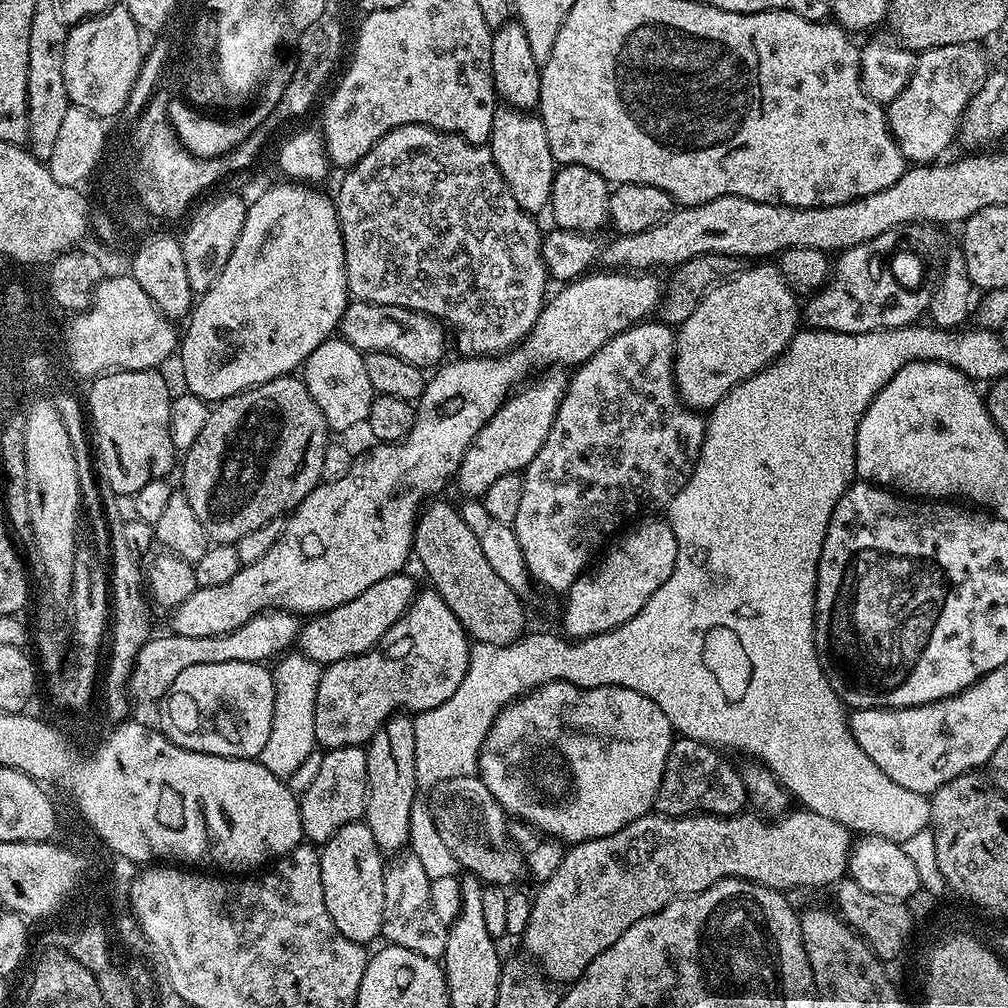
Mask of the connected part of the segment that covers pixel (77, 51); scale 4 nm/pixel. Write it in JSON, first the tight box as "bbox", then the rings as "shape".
{"bbox":[66,6,146,118],"shape":[[[113,6],[98,16],[82,20],[69,27],[66,38],[66,94],[75,107],[101,118],[116,116],[128,108],[133,88],[140,78],[141,65],[145,63],[146,48],[140,45],[142,30],[123,6]]]}

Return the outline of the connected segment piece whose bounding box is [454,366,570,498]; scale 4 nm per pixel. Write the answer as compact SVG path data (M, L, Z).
M553 366L543 374L537 375L527 386L513 391L504 401L494 418L490 418L490 422L482 426L474 442L470 442L460 463L460 471L454 477L454 484L460 487L464 498L484 497L486 490L490 490L490 485L502 478L502 474L523 473L534 454L542 450L546 434L550 434L550 426L554 422L564 391L568 389L569 379L569 373L563 367Z

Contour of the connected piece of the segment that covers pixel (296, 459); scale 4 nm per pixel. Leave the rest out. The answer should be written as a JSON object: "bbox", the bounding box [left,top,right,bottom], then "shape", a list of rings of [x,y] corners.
{"bbox":[182,375,330,544],"shape":[[[299,375],[279,376],[270,382],[258,385],[257,388],[247,388],[245,392],[240,392],[236,396],[227,396],[225,400],[219,401],[209,411],[206,426],[202,426],[202,434],[198,434],[198,438],[194,438],[194,442],[182,456],[182,464],[184,460],[184,485],[182,485],[182,491],[184,497],[190,502],[198,522],[202,522],[209,541],[217,544],[235,544],[237,540],[242,538],[242,534],[250,534],[250,530],[258,530],[258,526],[266,526],[266,522],[279,520],[285,514],[291,513],[292,509],[298,507],[304,501],[306,494],[313,492],[322,482],[324,455],[329,443],[330,429],[327,422],[324,421],[322,410],[318,410],[314,398],[310,398],[310,390],[304,385],[303,379]]]}

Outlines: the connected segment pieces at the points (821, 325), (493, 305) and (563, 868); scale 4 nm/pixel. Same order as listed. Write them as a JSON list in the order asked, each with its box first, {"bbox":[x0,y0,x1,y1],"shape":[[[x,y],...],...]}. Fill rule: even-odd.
[{"bbox":[802,232,929,334],"shape":[[[892,232],[878,234],[870,242],[846,248],[835,257],[830,279],[823,288],[815,289],[802,304],[802,320],[809,329],[842,334],[881,332],[883,328],[915,325],[928,307],[929,293],[903,288],[892,276],[886,257],[893,251]]]},{"bbox":[334,124,550,357],"shape":[[[407,124],[385,134],[357,164],[347,169],[343,176],[340,189],[334,192],[334,203],[340,219],[340,232],[344,235],[346,282],[352,300],[402,306],[406,310],[425,312],[443,322],[449,329],[457,328],[456,336],[454,332],[454,348],[460,351],[457,353],[461,357],[499,356],[502,352],[509,352],[528,337],[528,331],[534,326],[534,322],[538,322],[540,311],[546,303],[544,287],[550,284],[548,270],[544,267],[542,228],[532,221],[535,219],[529,213],[520,209],[518,202],[514,200],[514,194],[510,194],[494,162],[491,147],[472,144],[460,134],[453,134],[448,130],[427,128],[425,124]]]},{"bbox":[522,810,854,982],"shape":[[[745,810],[738,816],[697,814],[694,816],[669,818],[659,814],[649,814],[638,818],[634,822],[630,822],[626,826],[622,826],[622,830],[618,830],[614,834],[606,834],[602,838],[584,840],[580,844],[571,845],[565,851],[558,870],[554,870],[554,874],[550,874],[550,878],[543,881],[537,887],[540,889],[534,892],[532,896],[530,922],[526,926],[522,937],[525,950],[533,956],[531,959],[535,961],[540,971],[544,973],[549,981],[561,982],[560,980],[568,980],[567,982],[575,982],[588,969],[590,962],[594,962],[594,958],[598,958],[598,954],[602,954],[602,950],[614,946],[614,942],[618,942],[618,938],[622,938],[622,934],[626,934],[626,930],[630,930],[630,926],[634,926],[634,922],[638,922],[642,917],[662,910],[671,900],[681,896],[692,896],[695,892],[701,892],[710,886],[714,886],[714,882],[719,880],[736,876],[740,880],[749,880],[755,884],[761,884],[767,888],[775,888],[777,890],[789,890],[788,888],[824,888],[827,884],[829,886],[839,884],[841,880],[845,879],[848,870],[848,856],[852,853],[854,843],[853,833],[849,832],[848,827],[842,822],[834,822],[834,818],[822,818],[822,814],[814,814],[807,810],[796,811],[800,812],[792,810],[776,819],[765,818],[763,815],[757,814],[752,810]]]}]

